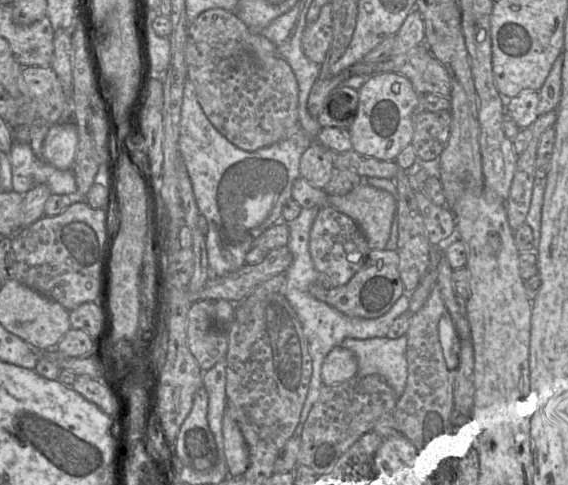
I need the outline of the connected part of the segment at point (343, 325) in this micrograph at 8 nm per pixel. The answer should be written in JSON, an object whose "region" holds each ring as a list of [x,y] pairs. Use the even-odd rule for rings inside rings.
{"region":[[[321,207],[302,208],[299,216],[287,223],[289,228],[289,241],[287,247],[292,253],[293,262],[285,273],[287,282],[283,294],[295,310],[302,325],[303,333],[307,340],[308,349],[312,358],[312,377],[301,412],[300,421],[293,435],[295,437],[299,437],[302,434],[308,415],[320,396],[323,387],[321,369],[328,353],[334,347],[341,345],[342,341],[346,338],[368,340],[386,337],[387,331],[395,319],[402,314],[409,312],[410,304],[410,293],[404,293],[383,316],[375,319],[363,319],[347,316],[310,294],[310,287],[312,284],[316,283],[317,276],[320,273],[313,264],[309,249],[310,231],[320,208]]]}

